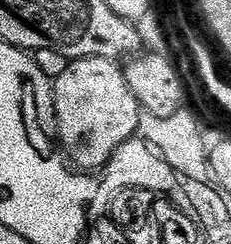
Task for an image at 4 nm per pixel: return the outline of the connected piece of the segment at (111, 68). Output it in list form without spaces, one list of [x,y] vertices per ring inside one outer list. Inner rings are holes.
[[[76,58],[68,61],[53,85],[57,142],[61,150],[63,145],[62,153],[72,167],[83,172],[98,171],[139,126],[141,107],[137,96],[129,92],[129,84],[125,84],[123,66],[110,58]]]

